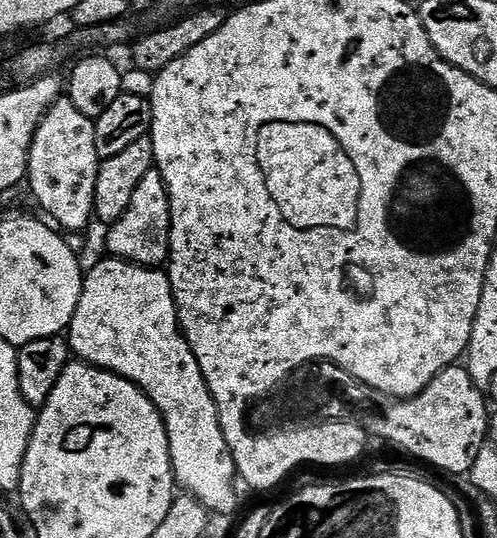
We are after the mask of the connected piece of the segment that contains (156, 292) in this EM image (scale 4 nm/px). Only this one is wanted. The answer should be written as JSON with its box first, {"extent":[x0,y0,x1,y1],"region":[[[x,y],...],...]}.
{"extent":[68,258,238,516],"region":[[[105,258],[94,269],[85,273],[82,281],[82,293],[80,294],[80,302],[76,306],[76,314],[72,318],[68,329],[68,343],[70,351],[83,364],[91,364],[94,368],[102,368],[105,372],[114,372],[117,376],[124,377],[128,382],[132,382],[154,403],[156,410],[162,415],[162,421],[166,427],[168,434],[168,446],[170,447],[170,461],[174,467],[174,478],[177,487],[183,493],[189,494],[202,503],[210,514],[219,512],[222,516],[230,516],[238,508],[238,492],[234,489],[234,480],[236,481],[236,469],[234,467],[234,459],[226,446],[224,438],[224,430],[220,426],[220,418],[216,410],[216,402],[212,398],[212,394],[208,390],[208,386],[204,382],[204,374],[200,370],[200,366],[196,362],[196,354],[192,354],[192,350],[188,346],[185,336],[182,334],[181,328],[178,326],[178,311],[174,305],[174,295],[172,294],[172,286],[170,285],[169,275],[165,271],[159,270],[154,266],[143,266],[140,264],[131,264],[129,260],[119,260],[117,258]]]}

